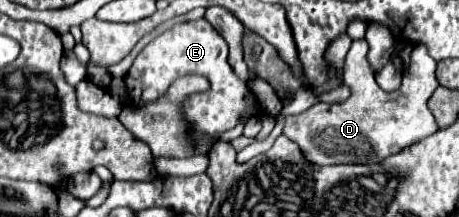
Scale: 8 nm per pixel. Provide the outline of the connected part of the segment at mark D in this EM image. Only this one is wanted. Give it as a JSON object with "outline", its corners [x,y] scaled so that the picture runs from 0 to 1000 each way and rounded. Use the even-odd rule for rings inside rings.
{"outline":[[[756,161],[739,171],[712,235],[725,318],[743,336],[747,382],[765,410],[765,447],[747,475],[691,475],[651,530],[625,530],[617,576],[617,622],[643,650],[664,733],[691,760],[734,760],[734,751],[813,751],[834,742],[852,714],[874,705],[891,668],[956,604],[948,548],[930,488],[939,429],[956,401],[948,318],[952,290],[930,253],[924,207],[908,207],[895,244],[895,290],[880,332],[869,419],[839,429],[813,364],[813,327],[795,272],[800,189],[769,189]],[[752,281],[752,309],[747,309]],[[800,465],[800,475],[765,475]],[[900,465],[900,475],[895,475]]]}

